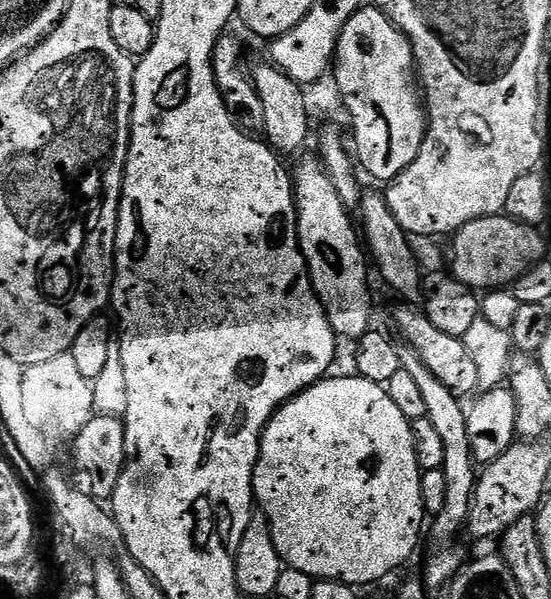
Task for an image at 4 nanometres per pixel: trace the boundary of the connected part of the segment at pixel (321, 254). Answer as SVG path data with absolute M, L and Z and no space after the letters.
M316 155L304 156L291 172L297 206L297 243L309 267L315 294L325 307L334 332L338 337L346 336L350 342L356 342L370 331L369 323L373 320L373 296L369 293L369 272L365 269L367 254L354 217L353 220L349 217L350 209L339 198L335 182L325 173L325 165Z

